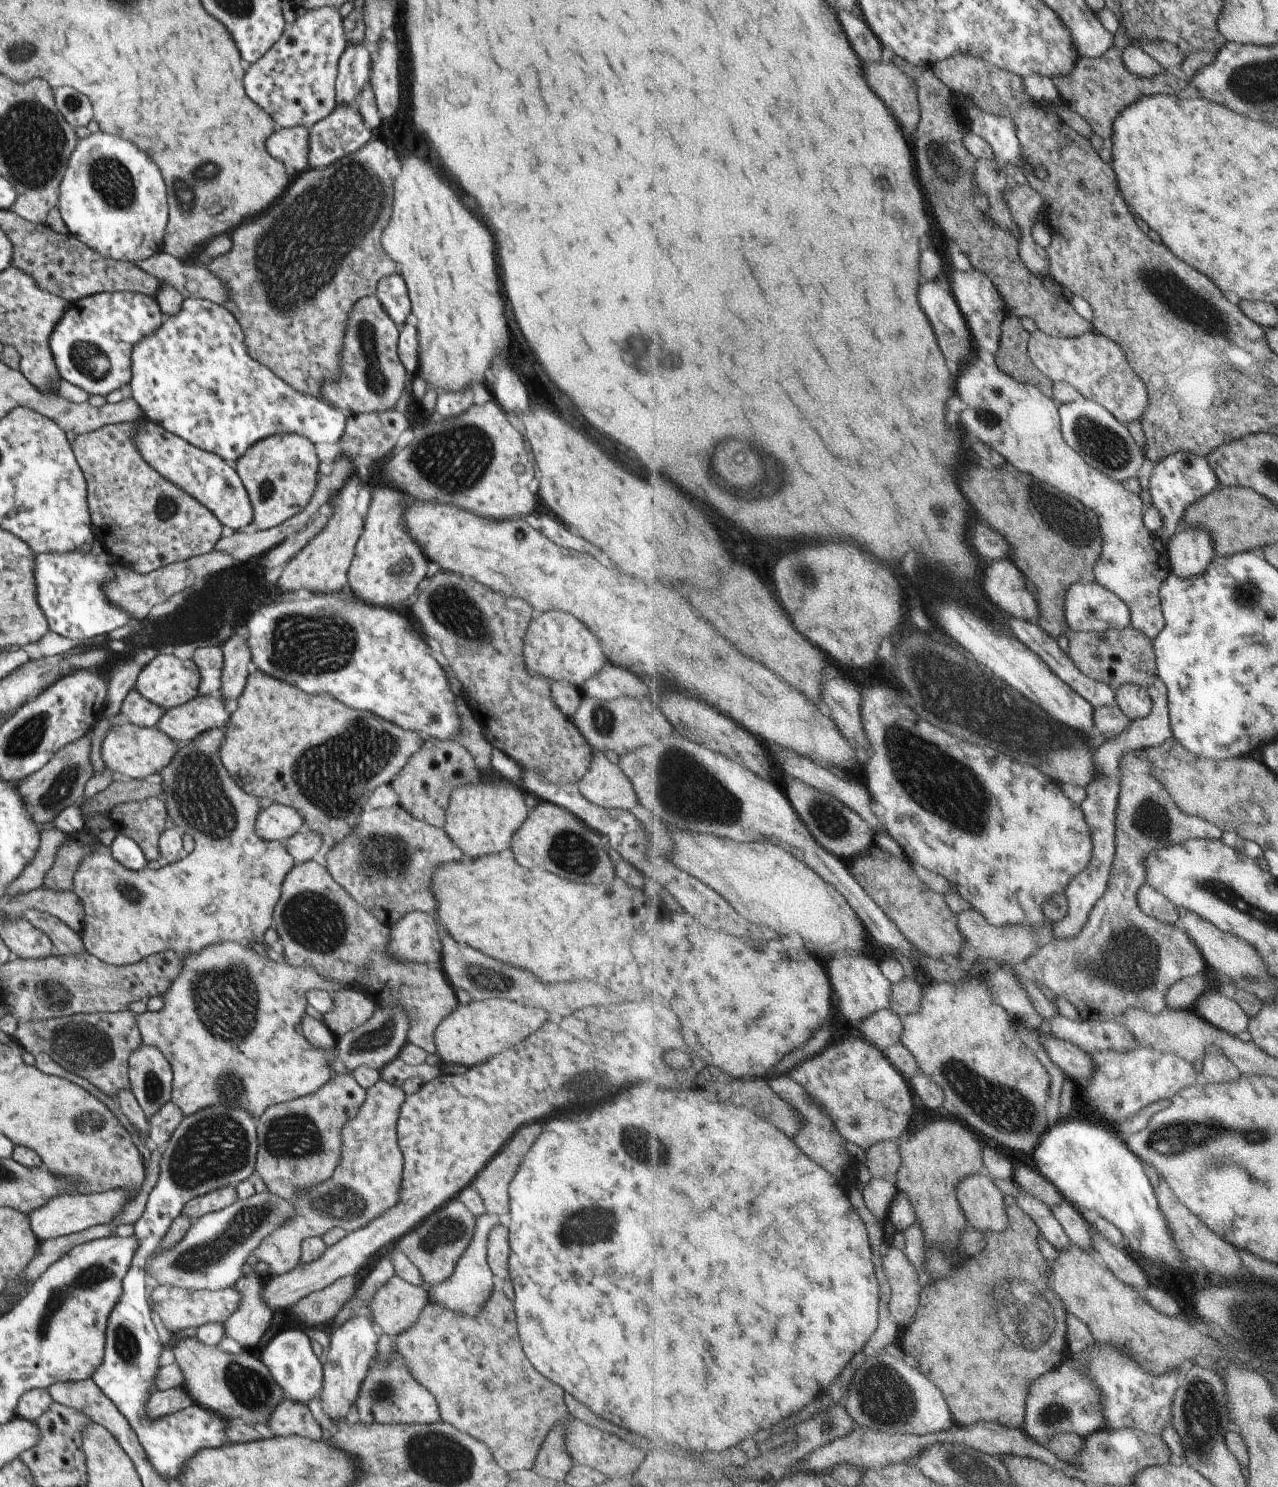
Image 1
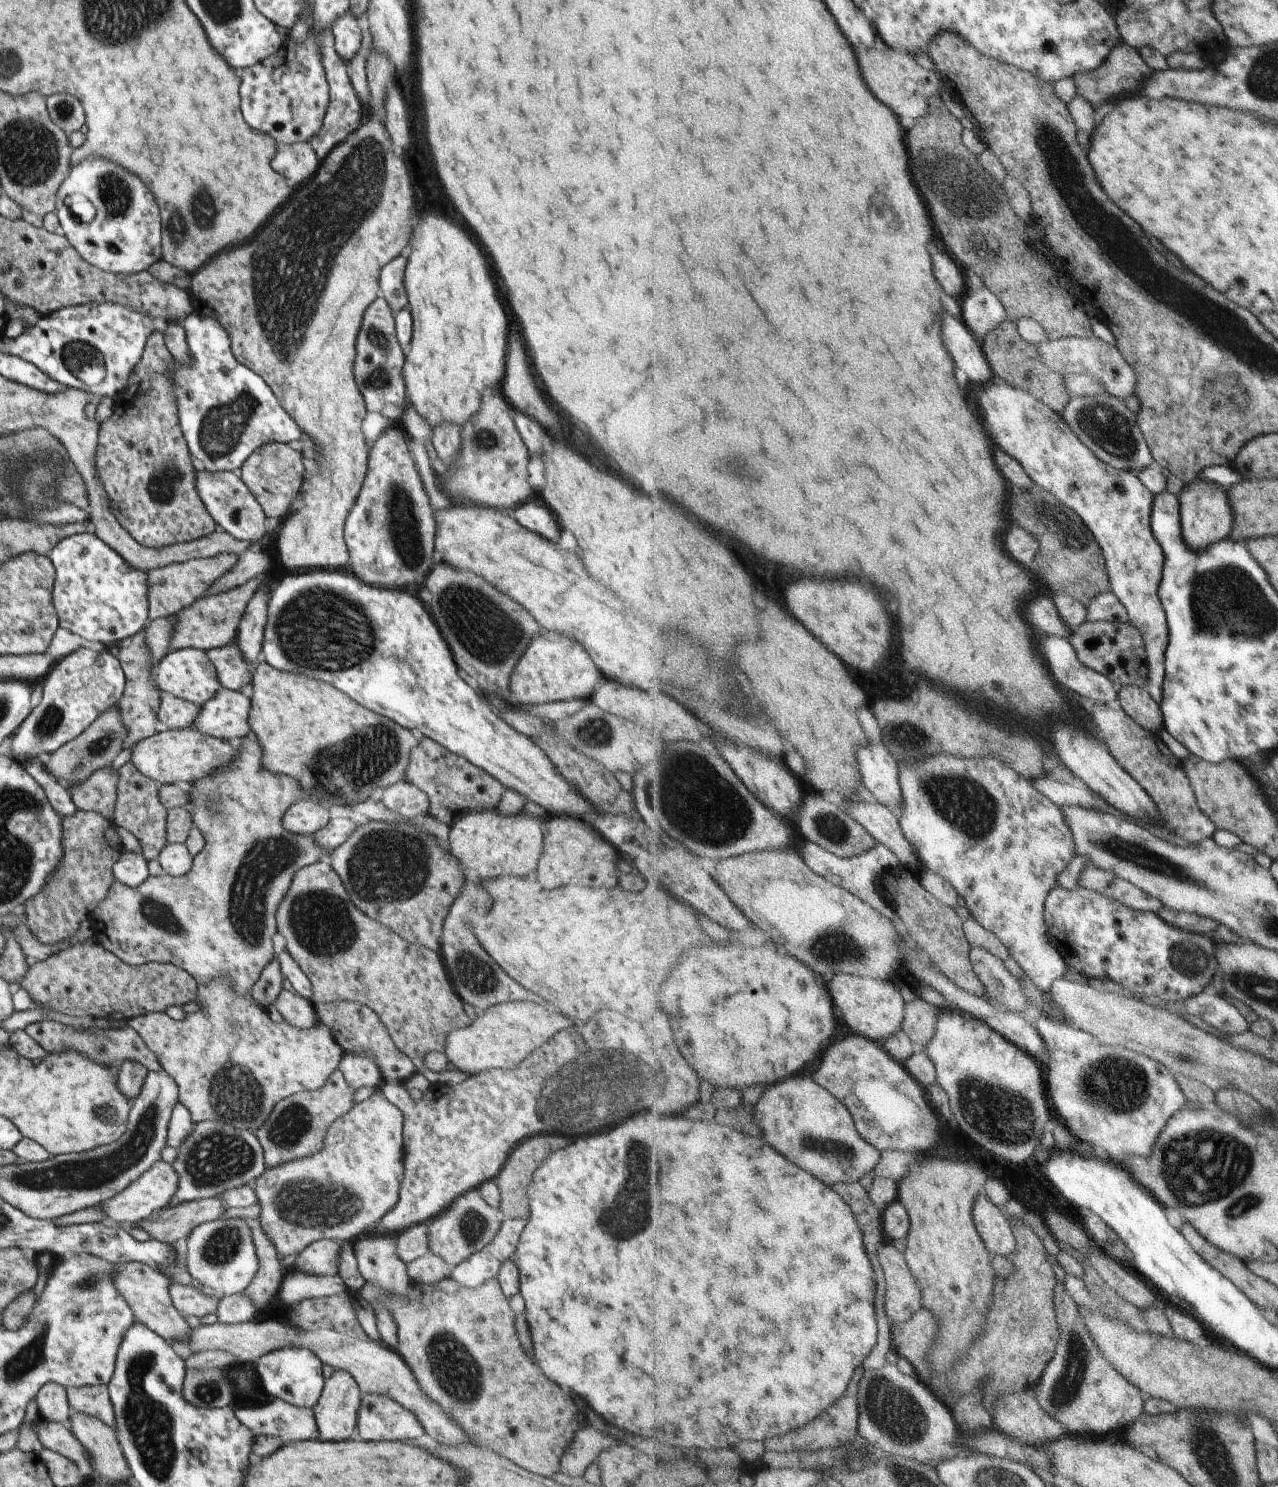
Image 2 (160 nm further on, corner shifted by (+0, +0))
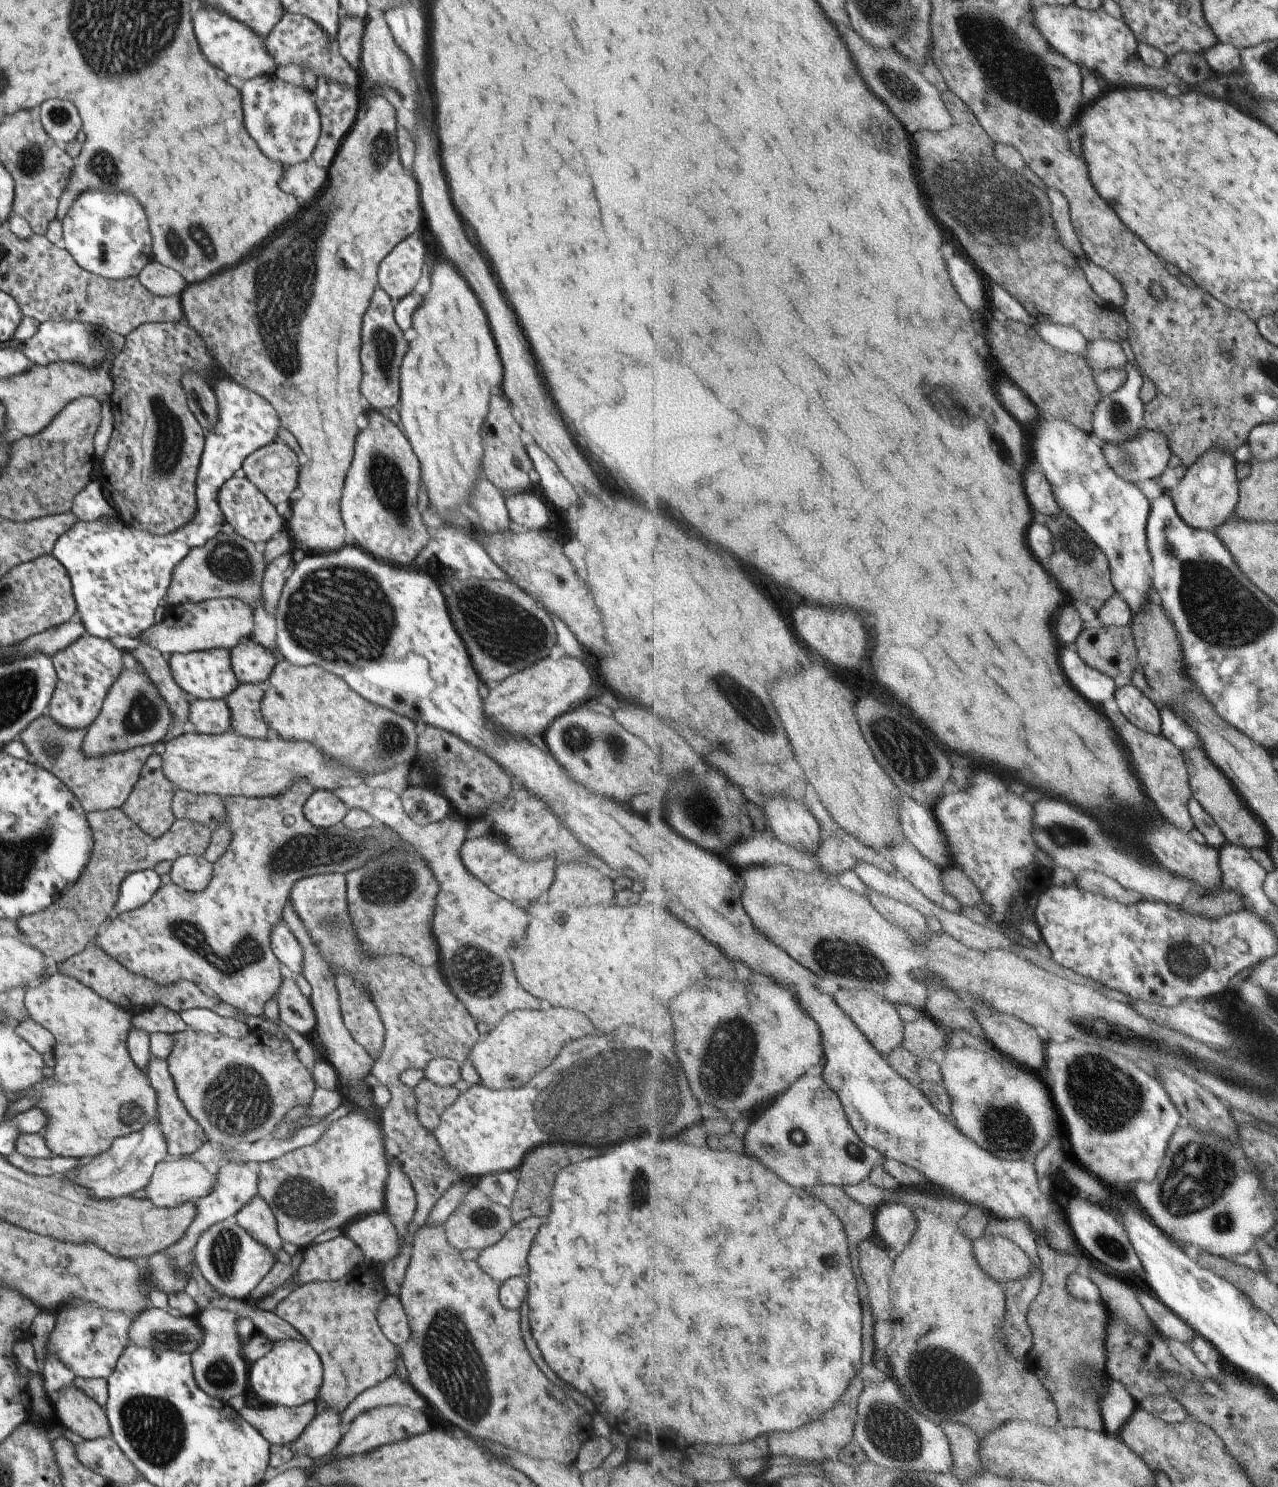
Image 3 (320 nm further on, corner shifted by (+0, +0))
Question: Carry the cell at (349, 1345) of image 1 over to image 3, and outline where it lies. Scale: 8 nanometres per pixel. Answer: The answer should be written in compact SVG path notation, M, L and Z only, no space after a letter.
M323 1409L321 1414L314 1415L291 1446L297 1454L321 1460L337 1446L344 1431L339 1415L332 1410Z

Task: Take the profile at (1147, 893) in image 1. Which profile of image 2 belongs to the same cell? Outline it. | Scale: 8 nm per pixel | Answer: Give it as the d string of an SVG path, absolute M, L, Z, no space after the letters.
M1115 879L1110 884L1106 894L1109 894L1111 898L1119 901L1121 904L1135 910L1157 912L1159 908L1164 907L1160 900L1144 893L1138 886L1125 879Z

